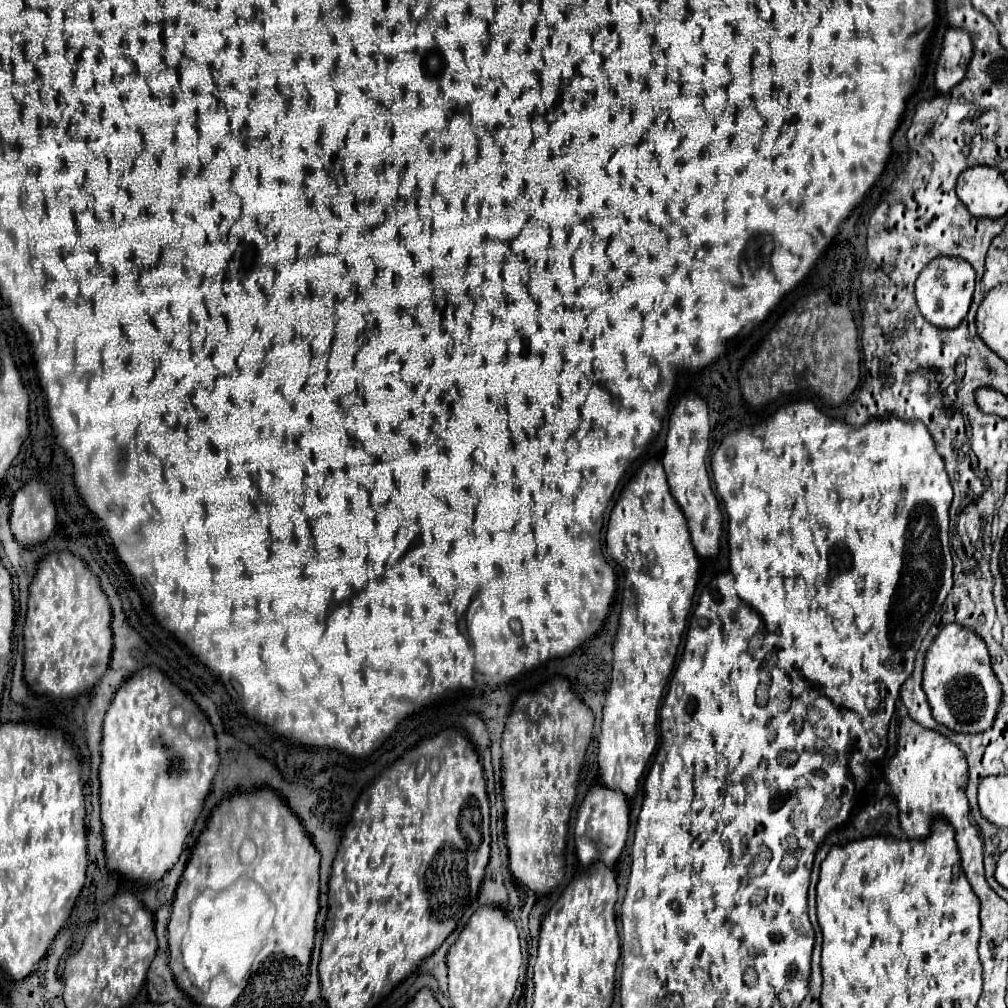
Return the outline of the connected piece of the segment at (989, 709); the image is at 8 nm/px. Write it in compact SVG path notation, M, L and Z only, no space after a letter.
M954 623L946 625L930 645L924 663L922 687L934 719L950 731L966 735L990 731L1002 703L1002 685L990 667L986 645L974 631Z

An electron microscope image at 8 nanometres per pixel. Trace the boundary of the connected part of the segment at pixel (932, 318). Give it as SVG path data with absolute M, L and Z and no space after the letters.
M938 257L930 265L926 265L916 279L916 305L922 317L940 329L954 329L962 323L970 309L972 293L974 293L974 269L964 259Z

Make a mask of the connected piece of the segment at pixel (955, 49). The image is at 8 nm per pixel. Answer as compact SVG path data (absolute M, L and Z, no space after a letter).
M948 29L940 45L940 57L936 61L934 71L934 83L940 93L950 91L964 79L970 57L972 57L970 35L960 29Z

